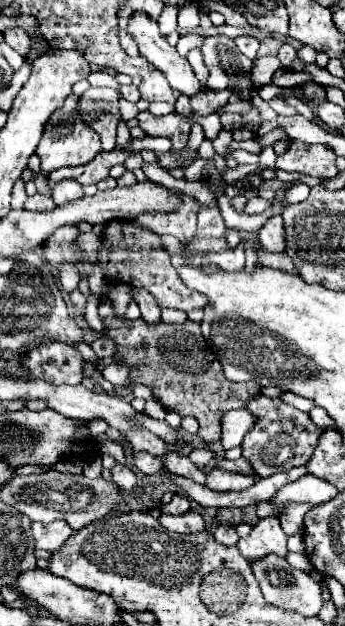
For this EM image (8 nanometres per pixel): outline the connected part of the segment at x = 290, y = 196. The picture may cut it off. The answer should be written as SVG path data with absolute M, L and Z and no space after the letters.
M306 184L294 185L285 192L286 202L291 205L304 201L309 196L310 190L311 188Z

